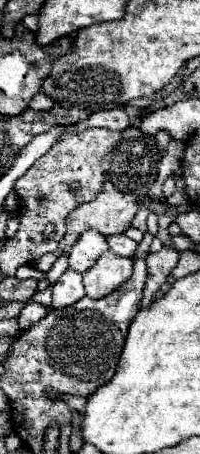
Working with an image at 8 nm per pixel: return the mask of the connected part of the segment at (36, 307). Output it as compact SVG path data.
M29 302L21 314L19 314L19 330L25 332L27 328L31 328L33 324L37 324L43 316L47 314L47 308L41 306L41 304L35 304L35 302Z

